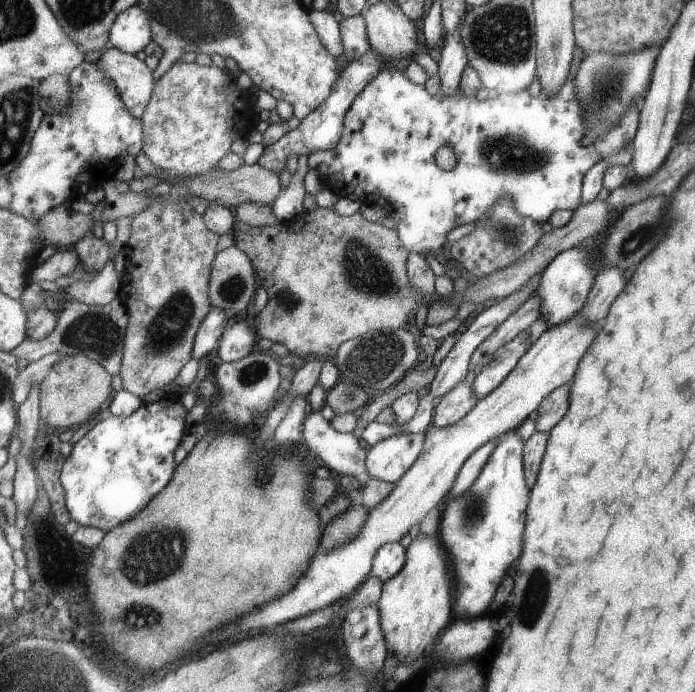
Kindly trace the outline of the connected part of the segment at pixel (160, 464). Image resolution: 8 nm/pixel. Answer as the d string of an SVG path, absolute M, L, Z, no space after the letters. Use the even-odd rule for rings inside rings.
M165 395L156 402L144 402L130 416L109 415L98 422L88 434L84 434L74 444L61 471L60 483L65 491L66 507L71 519L79 526L100 528L106 533L134 519L170 483L177 471L174 450L184 436L184 418L186 406L182 404L180 396Z

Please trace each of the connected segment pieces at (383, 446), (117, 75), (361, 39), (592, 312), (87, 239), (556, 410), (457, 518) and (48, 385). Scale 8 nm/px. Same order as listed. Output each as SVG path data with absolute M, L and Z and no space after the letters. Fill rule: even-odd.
M426 431L420 434L400 433L368 447L365 466L369 475L382 481L396 483L420 456L424 434Z
M113 47L104 50L97 62L98 68L102 67L110 80L114 80L129 112L141 119L156 87L153 71L134 54Z
M361 14L343 18L339 23L342 38L342 54L347 62L361 58L371 50L365 17Z
M616 266L599 271L580 314L584 314L584 318L590 324L602 322L626 284L628 284L628 279L624 277L624 270L620 270Z
M86 232L73 248L84 266L84 272L100 274L110 257L110 246L104 239L96 238L93 232Z
M571 381L557 387L541 401L541 407L537 409L538 418L535 421L537 432L549 434L550 430L564 419L566 412L569 411L570 390Z
M518 428L511 429L510 434L506 433L506 437L498 442L489 463L470 486L470 490L466 490L464 496L460 496L458 500L453 498L441 512L438 534L440 540L448 546L450 558L454 562L454 573L458 578L458 598L454 602L454 615L460 620L478 618L489 613L498 586L502 583L502 576L506 576L506 572L516 564L516 560L521 559L522 534L525 534L530 497L530 490L524 482L524 446L525 441L521 439Z
M84 354L61 355L62 358L52 366L50 374L41 383L39 414L48 423L50 430L71 430L76 424L88 422L96 410L104 408L104 400L108 400L112 392L112 376L102 364Z

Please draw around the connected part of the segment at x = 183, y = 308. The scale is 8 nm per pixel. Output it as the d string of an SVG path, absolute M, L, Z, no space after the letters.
M156 202L133 218L129 239L132 269L120 274L120 293L118 297L128 312L124 351L120 375L124 389L138 398L155 389L162 389L173 382L182 368L192 360L194 340L202 320L206 318L211 305L209 302L210 274L213 262L219 255L219 236L210 232L203 216L195 212L195 203L168 204Z

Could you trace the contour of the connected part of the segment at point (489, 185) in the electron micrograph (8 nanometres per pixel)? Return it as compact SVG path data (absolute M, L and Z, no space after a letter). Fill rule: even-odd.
M576 44L574 48L574 58L570 62L570 72L566 76L566 82L560 86L560 90L554 94L554 97L550 96L544 88L541 88L538 92L538 96L533 96L532 93L528 93L528 90L520 90L520 92L514 92L513 94L507 94L502 92L494 98L486 98L485 100L478 100L475 96L465 96L463 93L454 94L454 96L448 96L444 90L441 90L436 94L436 96L430 96L425 86L419 86L414 84L408 79L405 72L402 70L397 70L396 67L390 66L382 72L378 72L371 82L366 84L366 88L356 96L352 106L348 109L345 115L345 122L343 128L343 136L340 138L339 144L336 144L332 150L317 151L312 153L308 157L308 167L309 169L317 170L326 186L334 190L339 197L346 197L352 194L352 197L358 198L361 204L371 205L371 206L381 206L385 210L386 216L393 218L398 226L397 233L398 238L401 240L402 246L408 250L409 254L421 254L425 257L433 255L436 250L442 248L447 242L447 234L462 225L470 224L480 220L482 216L486 216L486 212L490 208L494 208L494 204L500 200L500 196L504 198L510 198L514 202L514 208L518 214L532 218L533 220L538 220L540 223L548 221L548 218L556 212L556 210L570 210L572 213L577 211L581 207L581 189L584 187L584 180L586 172L610 154L622 150L622 146L626 144L631 144L634 136L637 135L637 130L640 127L641 122L641 110L642 104L640 100L634 100L630 104L630 108L618 118L618 123L614 122L614 126L610 126L608 132L600 134L594 142L585 145L582 138L588 134L588 122L586 122L586 108L582 106L582 100L578 100L578 92L576 92L576 72L580 68L580 62L590 56L590 52L583 50ZM444 144L450 144L454 148L457 154L457 165L453 170L444 171L434 160L436 155L436 150Z

